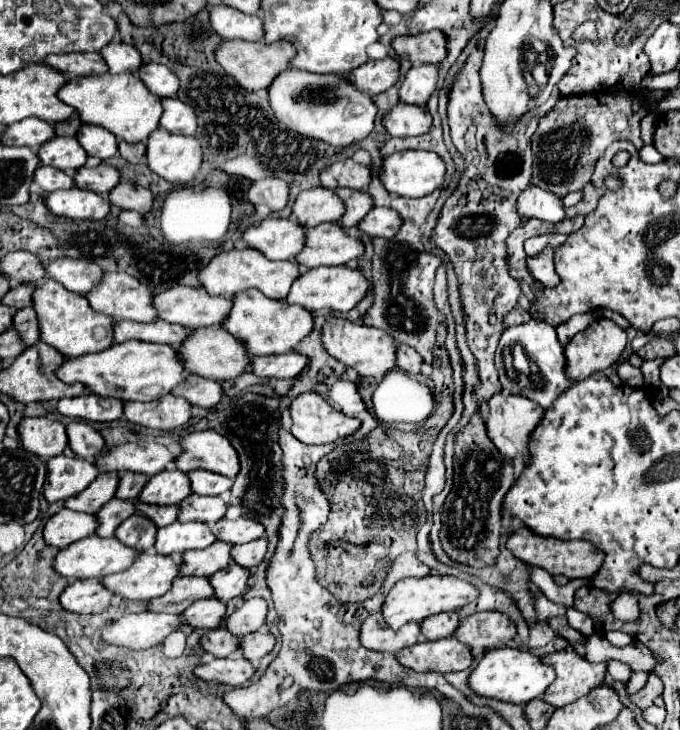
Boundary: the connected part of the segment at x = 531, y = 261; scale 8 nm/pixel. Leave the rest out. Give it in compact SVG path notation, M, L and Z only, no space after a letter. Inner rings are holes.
M544 249L542 255L528 257L526 265L528 265L528 273L536 281L544 283L546 287L556 287L556 283L560 281L556 271L554 271L554 251L552 249Z

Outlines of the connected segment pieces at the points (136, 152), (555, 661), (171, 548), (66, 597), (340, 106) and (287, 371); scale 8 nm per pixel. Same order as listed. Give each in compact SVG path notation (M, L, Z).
M120 141L118 149L120 149L120 155L122 155L128 163L142 163L142 161L144 161L144 155L146 155L146 145L144 145L144 143L130 145L130 143L126 143L126 141Z
M572 649L544 655L542 663L556 671L556 679L542 695L542 699L552 707L566 707L598 687L606 671L604 663L590 663Z
M172 523L168 527L158 529L156 535L156 551L160 555L182 555L190 549L204 549L212 545L216 539L208 525L204 523Z
M80 579L72 581L58 599L70 613L102 613L108 609L112 597L112 591L106 591L100 579Z
M298 69L282 71L268 87L268 99L274 115L286 123L290 129L296 129L300 135L322 139L332 145L350 145L362 141L374 129L376 105L368 95L354 89L344 75L310 75Z
M282 353L282 355L266 355L266 357L254 357L250 361L252 373L264 379L284 379L284 377L296 377L300 371L308 365L308 359L298 353Z

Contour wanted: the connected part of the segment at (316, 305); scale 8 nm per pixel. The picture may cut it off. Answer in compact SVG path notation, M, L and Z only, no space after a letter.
M316 267L314 271L302 273L294 283L292 289L286 297L286 303L290 305L300 305L306 311L320 311L328 307L330 311L340 311L346 313L350 311L366 293L370 291L370 281L358 271L358 269L348 269L348 267Z

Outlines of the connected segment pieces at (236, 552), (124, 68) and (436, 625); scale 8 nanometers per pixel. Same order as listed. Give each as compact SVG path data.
M260 537L256 541L250 541L250 543L244 543L244 545L238 545L238 547L232 547L232 561L238 563L240 567L246 567L246 569L252 569L256 567L258 563L262 563L264 555L266 555L266 537Z
M108 43L100 53L110 73L136 73L142 65L142 57L136 47L126 43Z
M450 611L450 613L442 613L442 615L430 615L430 619L424 619L420 625L420 633L428 639L428 641L438 641L438 639L446 639L452 637L456 627L460 623L460 615Z

